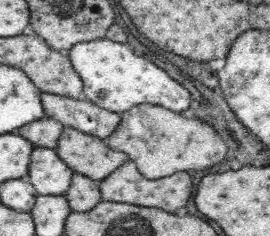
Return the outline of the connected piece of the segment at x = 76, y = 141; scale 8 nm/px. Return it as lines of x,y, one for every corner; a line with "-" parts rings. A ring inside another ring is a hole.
65,128
59,138
59,156
83,176
93,180
107,178
123,162
129,160
127,154
111,150
101,138
81,134
73,128

